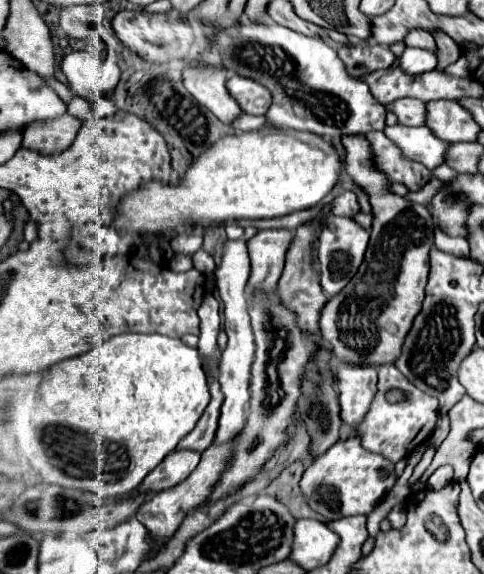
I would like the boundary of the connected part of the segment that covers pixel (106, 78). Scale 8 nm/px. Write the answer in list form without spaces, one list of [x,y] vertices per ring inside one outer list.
[[[72,51],[60,63],[62,73],[74,95],[90,101],[94,95],[110,97],[112,87],[120,81],[118,67],[104,67],[104,61],[94,59],[88,51]]]

